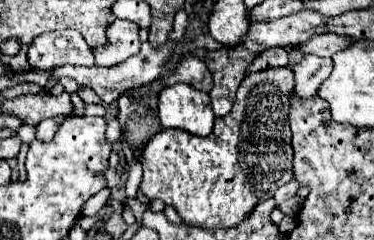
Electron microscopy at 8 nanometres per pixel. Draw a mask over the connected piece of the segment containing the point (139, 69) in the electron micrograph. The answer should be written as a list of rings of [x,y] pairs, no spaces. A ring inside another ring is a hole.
[[[142,43],[140,53],[130,57],[130,59],[126,59],[120,65],[114,65],[114,67],[72,67],[72,65],[66,65],[66,67],[54,69],[54,77],[72,77],[80,87],[88,85],[90,89],[94,89],[104,105],[112,105],[112,103],[116,103],[118,95],[124,89],[132,91],[132,89],[138,89],[138,87],[158,79],[160,73],[164,71],[166,63],[170,61],[170,57],[172,57],[172,53],[170,53],[168,45],[162,45],[160,49],[152,49],[148,43]]]

